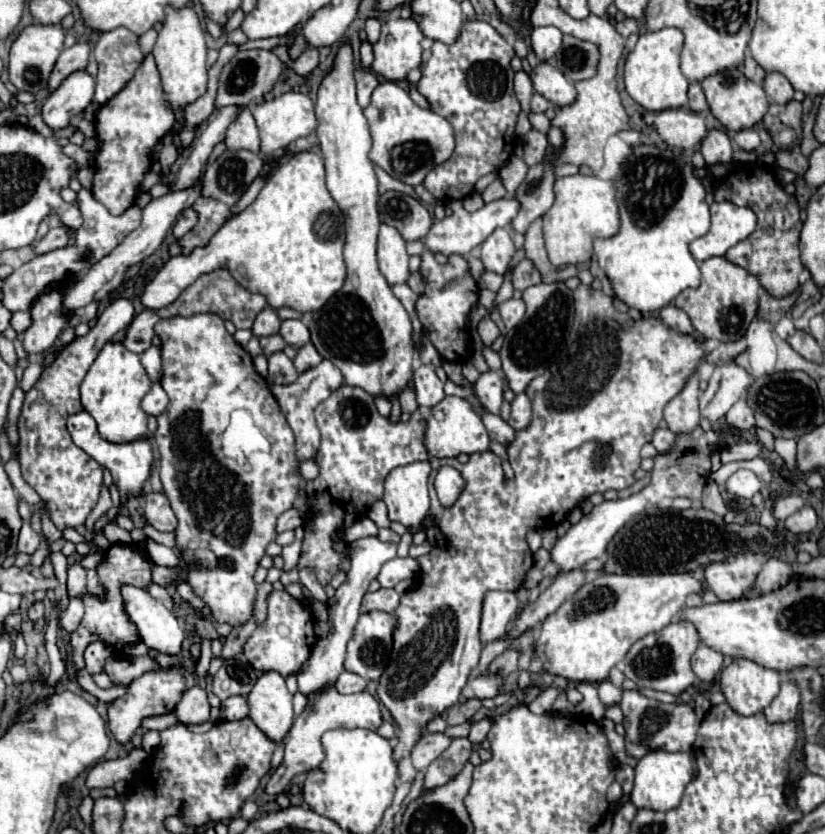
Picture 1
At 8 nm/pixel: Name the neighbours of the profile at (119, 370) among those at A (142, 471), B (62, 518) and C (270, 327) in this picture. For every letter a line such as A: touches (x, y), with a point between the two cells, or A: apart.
A: touches (107, 439)
B: touches (87, 372)
C: apart

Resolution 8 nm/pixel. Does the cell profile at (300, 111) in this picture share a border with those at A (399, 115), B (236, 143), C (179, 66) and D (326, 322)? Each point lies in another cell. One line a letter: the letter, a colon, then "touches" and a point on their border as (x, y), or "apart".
A: apart
B: touches (257, 128)
C: apart
D: touches (315, 117)

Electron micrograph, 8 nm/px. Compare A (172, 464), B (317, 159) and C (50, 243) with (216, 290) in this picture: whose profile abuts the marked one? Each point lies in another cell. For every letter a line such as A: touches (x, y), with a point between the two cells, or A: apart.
A: touches (195, 313)
B: touches (211, 271)
C: apart

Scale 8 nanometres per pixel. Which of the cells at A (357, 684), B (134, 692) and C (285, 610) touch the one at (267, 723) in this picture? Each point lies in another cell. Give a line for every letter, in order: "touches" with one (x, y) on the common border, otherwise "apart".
A: apart
B: apart
C: touches (275, 671)

